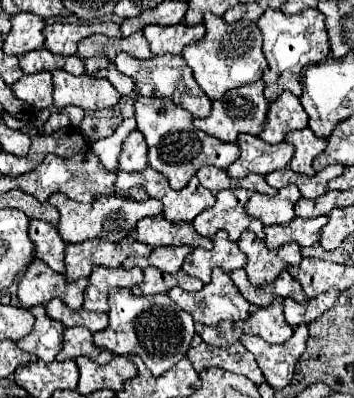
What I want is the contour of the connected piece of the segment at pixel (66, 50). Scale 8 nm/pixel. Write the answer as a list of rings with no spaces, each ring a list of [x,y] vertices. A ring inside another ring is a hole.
[[[50,23],[44,27],[44,47],[56,55],[74,55],[76,43],[92,33],[104,33],[108,37],[120,37],[120,25],[106,23]]]

